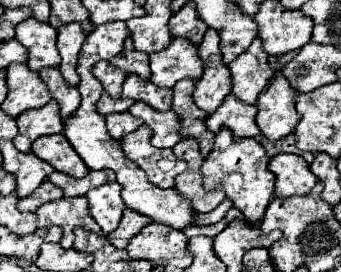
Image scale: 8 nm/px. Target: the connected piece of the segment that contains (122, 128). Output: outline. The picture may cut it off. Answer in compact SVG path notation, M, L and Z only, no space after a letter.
M122 112L122 114L110 114L106 116L106 124L108 124L108 132L114 140L122 140L122 136L134 132L138 126L142 126L142 120L130 116L130 112Z

